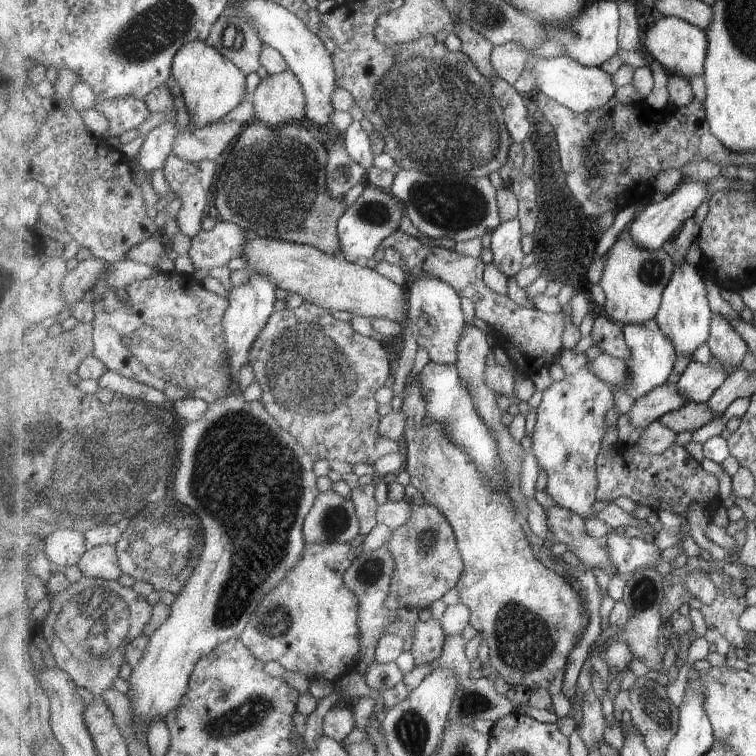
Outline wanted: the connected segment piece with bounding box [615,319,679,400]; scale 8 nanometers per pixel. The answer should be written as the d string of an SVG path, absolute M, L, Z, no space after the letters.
M656 319L648 320L643 324L628 324L623 326L623 330L627 344L632 350L631 356L626 360L629 365L630 382L623 387L615 385L615 388L624 390L637 400L669 380L669 374L674 372L679 354L674 342L664 333L664 330L661 330Z

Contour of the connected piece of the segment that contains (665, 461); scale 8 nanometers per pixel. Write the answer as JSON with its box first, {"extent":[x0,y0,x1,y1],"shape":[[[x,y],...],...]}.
{"extent":[596,442,719,517],"shape":[[[677,442],[667,452],[660,455],[647,454],[639,443],[626,446],[618,443],[612,449],[599,453],[597,472],[598,489],[596,493],[599,501],[613,502],[621,496],[626,496],[651,517],[658,511],[666,510],[685,517],[691,510],[693,502],[699,502],[707,509],[708,504],[714,502],[715,498],[719,498],[719,478],[715,474],[703,470],[703,466],[685,450],[683,445],[679,445]]]}

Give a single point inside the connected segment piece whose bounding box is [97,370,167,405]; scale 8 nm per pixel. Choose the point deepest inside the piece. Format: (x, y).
(122, 386)

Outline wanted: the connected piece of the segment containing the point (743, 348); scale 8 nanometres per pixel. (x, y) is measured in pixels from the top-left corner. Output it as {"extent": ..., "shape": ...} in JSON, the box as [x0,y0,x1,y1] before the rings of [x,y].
{"extent":[707,313,750,374],"shape":[[[719,313],[712,316],[712,329],[707,345],[713,356],[724,362],[730,374],[740,368],[750,351],[745,339],[735,330],[730,320]]]}

